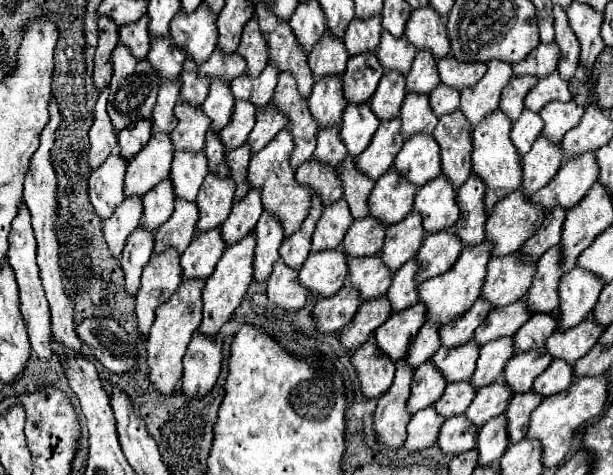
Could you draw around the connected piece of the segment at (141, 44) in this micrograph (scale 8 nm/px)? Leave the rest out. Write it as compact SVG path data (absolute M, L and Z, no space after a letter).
M141 17L141 21L137 21L137 25L125 25L125 29L119 29L119 43L125 45L137 61L143 61L145 53L149 51L151 37L147 33L147 23L149 21L145 21L145 17Z

